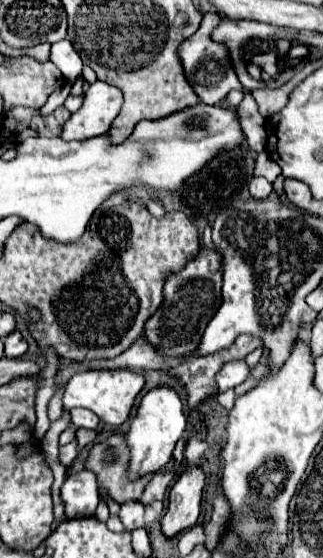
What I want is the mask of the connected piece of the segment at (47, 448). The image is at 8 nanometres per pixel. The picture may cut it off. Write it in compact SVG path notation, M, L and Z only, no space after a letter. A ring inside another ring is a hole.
M63 414L57 422L51 424L49 432L45 434L45 438L41 440L41 452L45 456L45 462L49 464L49 468L53 470L55 474L55 482L53 482L53 502L55 502L55 520L63 520L65 516L65 510L63 510L63 502L59 500L59 488L65 480L65 466L59 462L59 434L67 428L67 422L69 422L69 414Z

